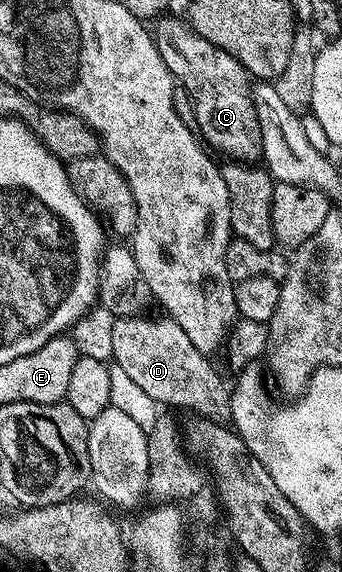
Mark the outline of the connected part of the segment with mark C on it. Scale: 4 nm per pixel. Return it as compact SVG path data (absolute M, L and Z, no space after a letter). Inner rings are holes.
M166 17L153 20L154 44L160 57L164 57L164 65L168 65L168 69L180 84L181 90L183 87L190 91L190 99L194 102L192 123L197 134L215 152L223 151L230 155L226 157L231 160L257 160L262 150L262 142L248 83L246 87L247 71L238 64L236 57L232 57L224 48L217 47L211 39L200 37L200 33L193 31L185 18L164 18Z

